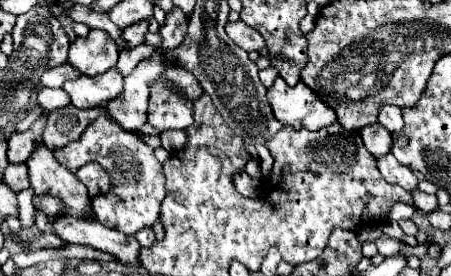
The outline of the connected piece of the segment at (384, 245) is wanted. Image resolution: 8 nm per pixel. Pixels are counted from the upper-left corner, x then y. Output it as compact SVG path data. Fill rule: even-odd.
M381 234L377 240L375 240L375 244L377 244L377 250L379 250L379 254L381 256L385 256L385 258L389 258L389 256L395 256L397 254L397 250L399 250L399 242L397 240L391 240L391 238L387 238L385 234Z

